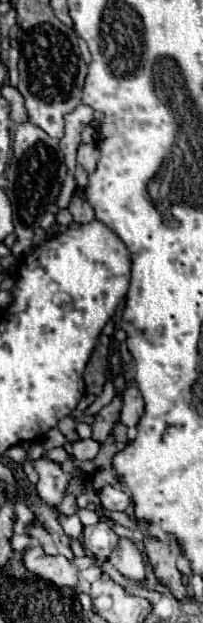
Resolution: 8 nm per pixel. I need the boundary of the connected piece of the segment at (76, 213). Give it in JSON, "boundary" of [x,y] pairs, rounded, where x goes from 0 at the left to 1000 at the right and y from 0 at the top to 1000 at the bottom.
{"boundary":[[[384,307],[365,313],[365,319],[355,319],[335,335],[345,335],[345,342],[355,342],[374,358],[433,358],[433,355],[463,352],[463,335],[443,332],[443,326],[433,326],[433,319],[424,319],[424,313],[404,307]]]}

